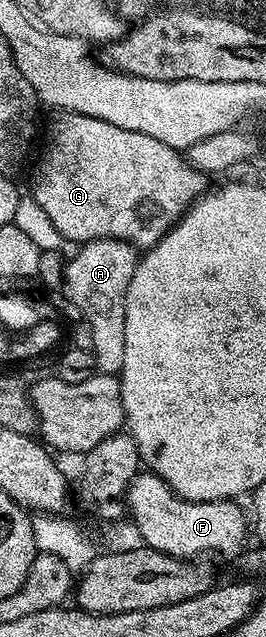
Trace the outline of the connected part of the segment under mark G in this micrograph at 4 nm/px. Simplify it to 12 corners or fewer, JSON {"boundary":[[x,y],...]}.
{"boundary":[[50,125],[32,196],[70,241],[153,249],[207,192],[179,150]]}

